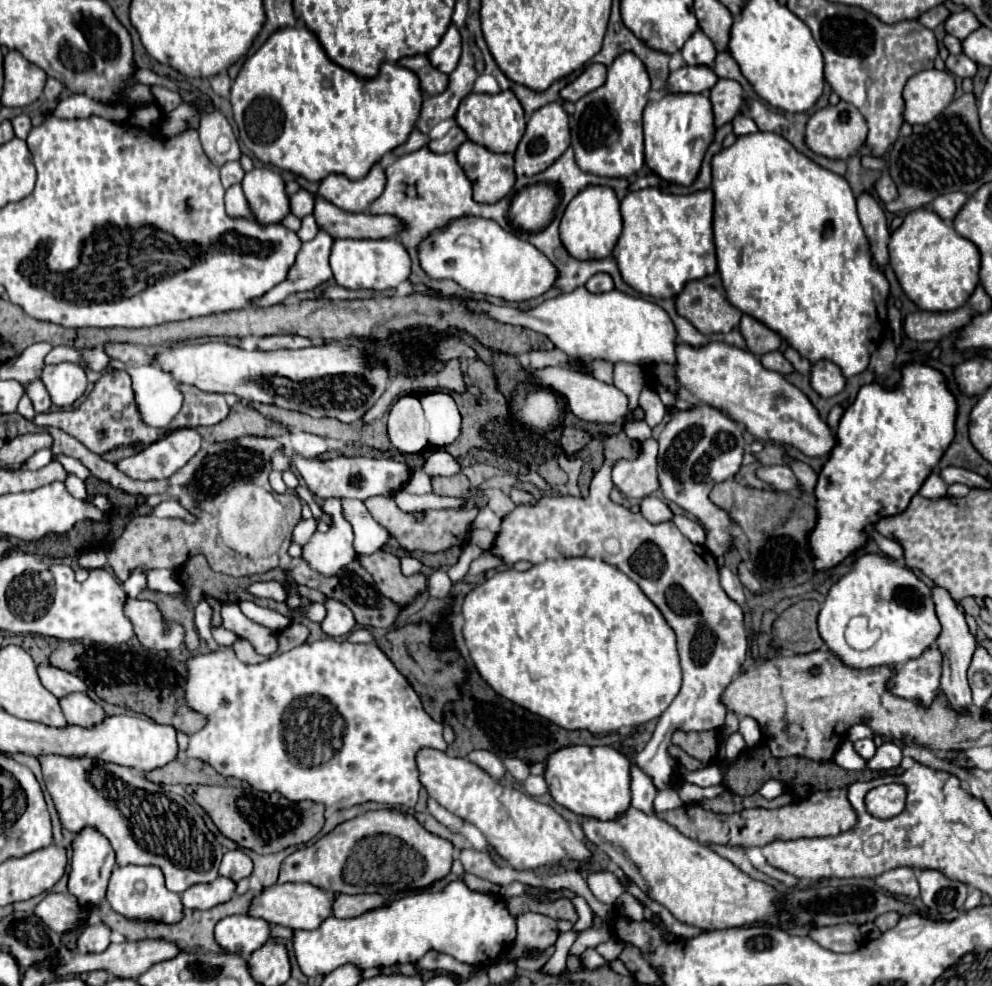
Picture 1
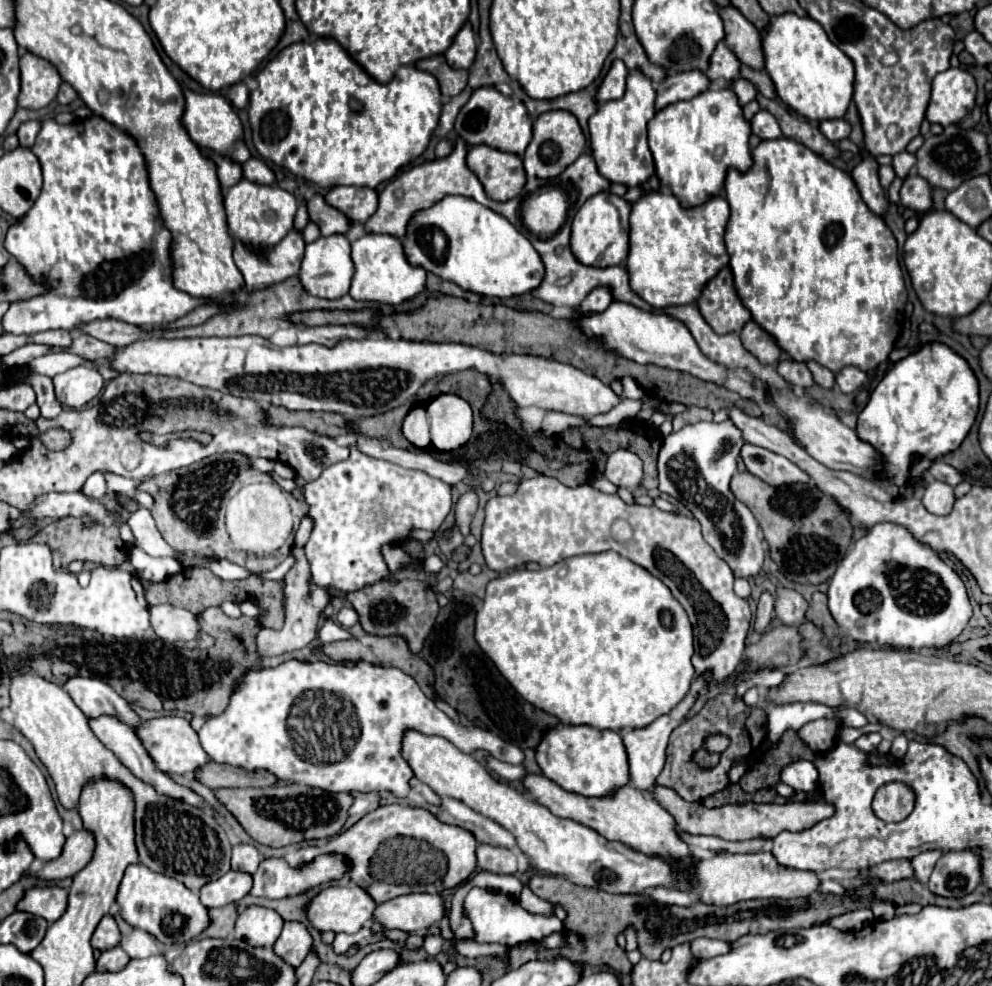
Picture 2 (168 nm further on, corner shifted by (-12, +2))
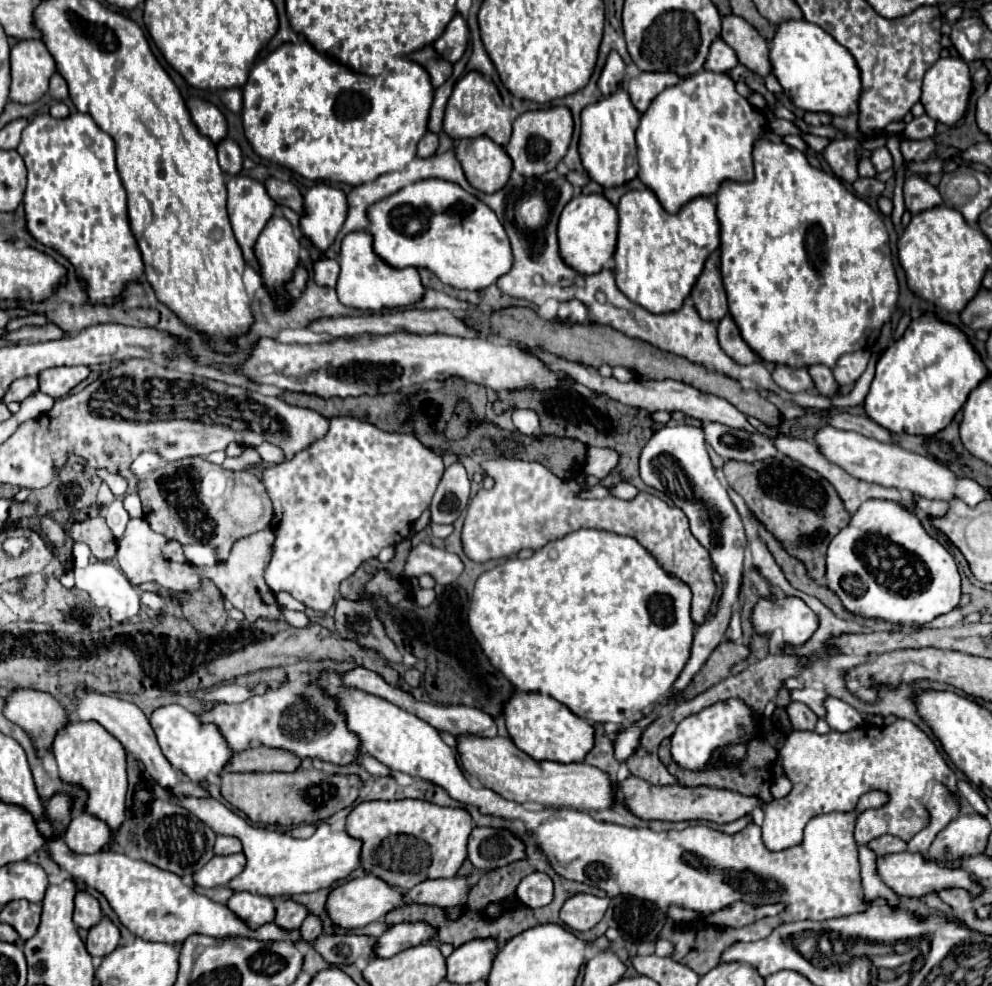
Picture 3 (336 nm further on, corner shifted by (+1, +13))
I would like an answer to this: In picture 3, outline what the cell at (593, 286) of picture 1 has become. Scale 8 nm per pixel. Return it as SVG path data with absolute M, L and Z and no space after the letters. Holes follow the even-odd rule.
M571 299L571 301L563 301L559 305L559 311L557 311L557 317L563 319L565 323L583 323L587 321L587 315L589 315L589 309L583 301L579 299Z

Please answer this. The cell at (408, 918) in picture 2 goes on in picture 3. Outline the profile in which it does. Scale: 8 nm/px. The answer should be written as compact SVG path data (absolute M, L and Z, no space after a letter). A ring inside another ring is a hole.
M453 877L453 879L427 879L413 889L405 891L407 903L417 905L435 905L435 907L451 907L463 903L465 895L469 891L467 877Z

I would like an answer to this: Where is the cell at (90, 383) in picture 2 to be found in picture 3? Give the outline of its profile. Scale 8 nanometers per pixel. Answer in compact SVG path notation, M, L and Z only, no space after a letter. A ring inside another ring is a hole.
M51 367L39 373L39 391L55 399L65 397L75 385L89 377L89 367Z

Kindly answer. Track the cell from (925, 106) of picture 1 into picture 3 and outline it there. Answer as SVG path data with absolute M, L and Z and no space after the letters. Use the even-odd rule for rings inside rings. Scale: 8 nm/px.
M945 57L939 59L935 65L931 65L923 77L923 93L921 93L921 103L925 107L925 113L935 119L941 121L945 125L955 125L967 107L967 99L971 93L971 75L969 75L969 67L963 59L955 59L955 57Z

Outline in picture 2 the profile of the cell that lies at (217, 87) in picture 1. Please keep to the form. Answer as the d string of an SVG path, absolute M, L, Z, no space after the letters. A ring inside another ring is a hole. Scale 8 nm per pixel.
M238 82L238 84L230 86L226 96L236 108L246 108L248 106L248 88L246 88L244 82Z

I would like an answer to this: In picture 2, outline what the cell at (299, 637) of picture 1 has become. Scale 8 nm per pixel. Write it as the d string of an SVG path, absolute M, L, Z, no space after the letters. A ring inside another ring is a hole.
M294 546L292 548L292 556L294 556L294 564L292 568L286 572L286 576L282 578L284 584L284 626L280 630L270 630L270 628L260 628L258 636L256 636L256 644L258 644L258 652L262 656L280 656L298 648L308 646L318 632L318 614L320 610L328 604L326 592L322 588L316 588L310 582L310 568L308 568L308 560L304 556L304 548Z

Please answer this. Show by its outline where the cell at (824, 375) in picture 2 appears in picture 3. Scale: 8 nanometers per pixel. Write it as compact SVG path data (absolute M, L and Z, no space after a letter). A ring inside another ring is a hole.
M811 365L807 369L809 369L809 375L811 375L811 379L813 379L813 383L821 395L831 397L837 391L837 383L835 383L833 373L827 365Z

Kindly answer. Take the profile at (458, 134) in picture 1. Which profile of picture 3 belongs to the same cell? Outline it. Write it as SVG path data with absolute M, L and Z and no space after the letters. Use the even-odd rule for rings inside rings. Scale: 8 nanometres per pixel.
M427 131L425 137L423 137L423 139L419 141L419 145L417 145L417 155L419 155L419 157L429 157L429 155L435 153L437 145L439 145L437 135L431 133L431 131Z

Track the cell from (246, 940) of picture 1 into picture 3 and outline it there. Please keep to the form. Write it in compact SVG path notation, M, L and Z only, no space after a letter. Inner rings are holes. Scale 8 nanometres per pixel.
M233 893L227 907L241 919L249 929L259 929L271 923L275 917L275 907L269 897L253 893Z

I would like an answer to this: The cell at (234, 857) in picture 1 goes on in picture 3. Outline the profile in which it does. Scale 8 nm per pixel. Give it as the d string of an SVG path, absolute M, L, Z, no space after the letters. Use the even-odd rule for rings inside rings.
M219 835L217 843L215 843L215 855L235 855L241 853L241 841L237 837L227 837L227 835Z

